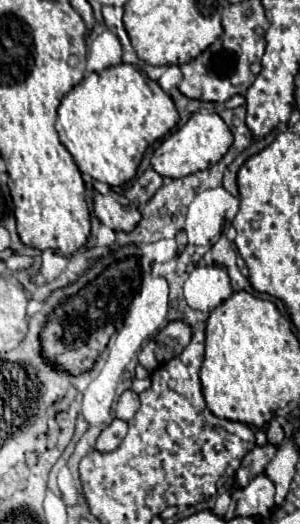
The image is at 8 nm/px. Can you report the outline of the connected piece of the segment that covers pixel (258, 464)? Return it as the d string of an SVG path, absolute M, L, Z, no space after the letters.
M267 444L265 448L253 448L245 458L243 458L243 462L241 462L241 466L239 466L239 470L235 472L235 488L243 488L243 486L247 486L255 476L259 476L263 470L265 470L265 466L271 462L271 458L275 456L275 452L277 452L277 446L271 446L271 444Z

